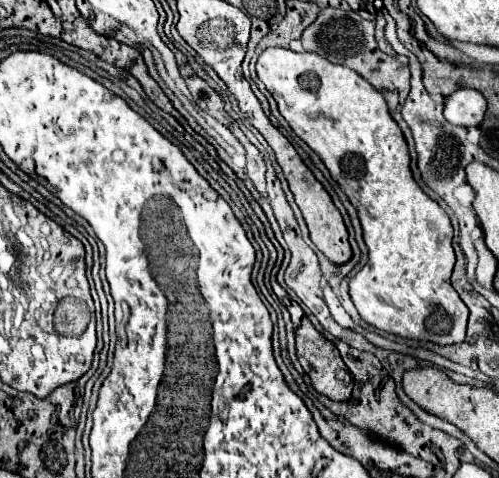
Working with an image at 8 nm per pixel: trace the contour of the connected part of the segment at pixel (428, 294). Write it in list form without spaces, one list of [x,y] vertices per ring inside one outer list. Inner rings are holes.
[[[287,48],[263,50],[257,60],[257,76],[277,100],[281,116],[289,122],[293,132],[323,160],[331,172],[331,178],[341,186],[359,214],[363,240],[369,248],[369,262],[367,268],[351,278],[349,292],[361,318],[377,330],[411,340],[435,344],[463,342],[469,310],[449,282],[455,264],[451,222],[445,210],[433,202],[413,180],[407,142],[401,128],[391,118],[383,94],[347,66],[331,64],[319,54],[299,54]]]

